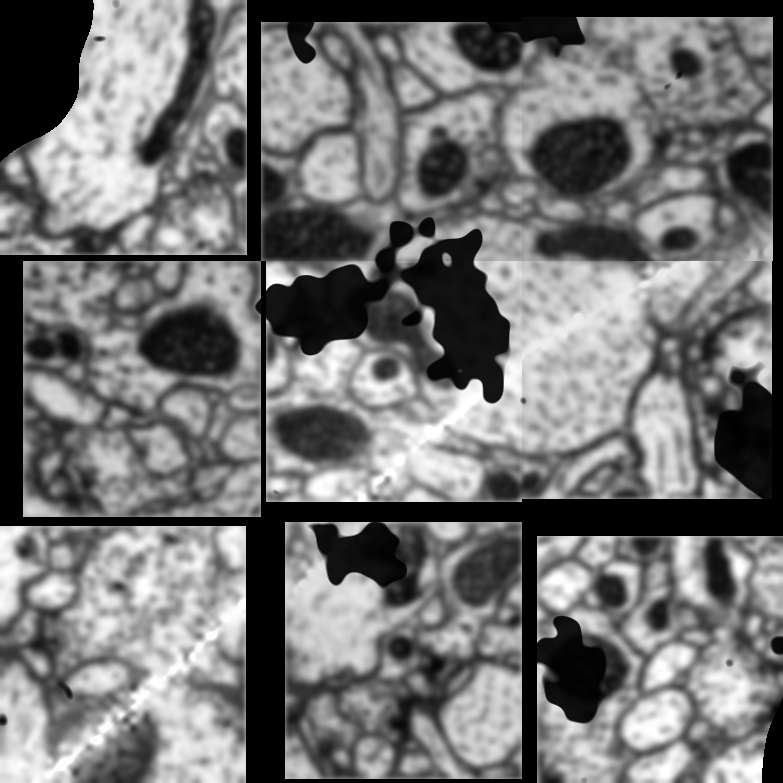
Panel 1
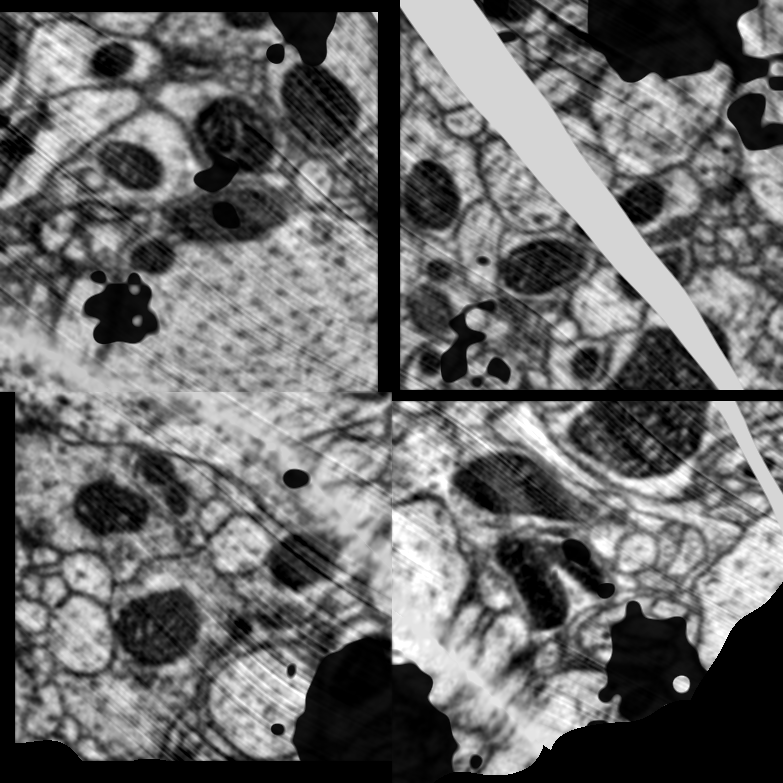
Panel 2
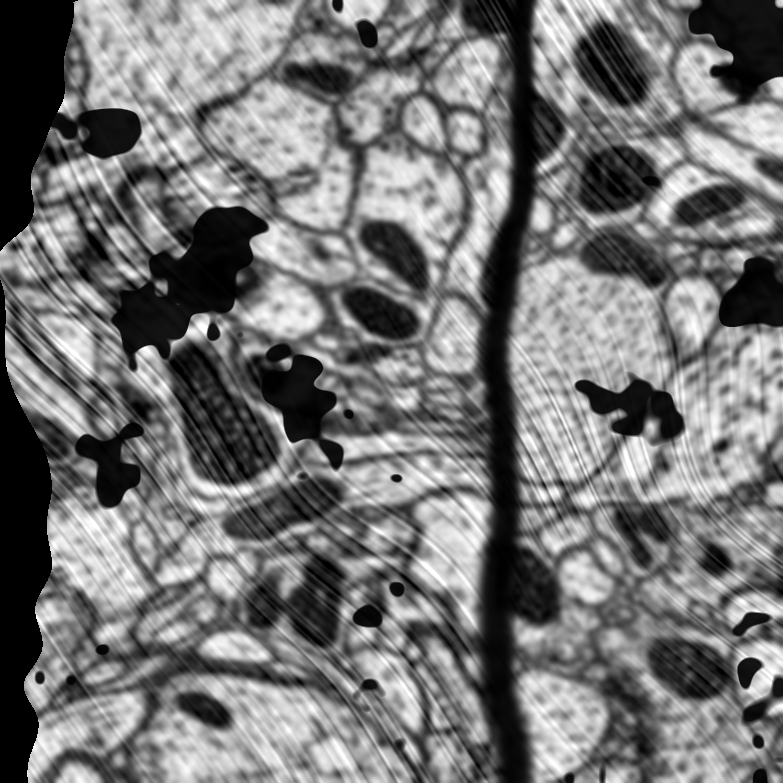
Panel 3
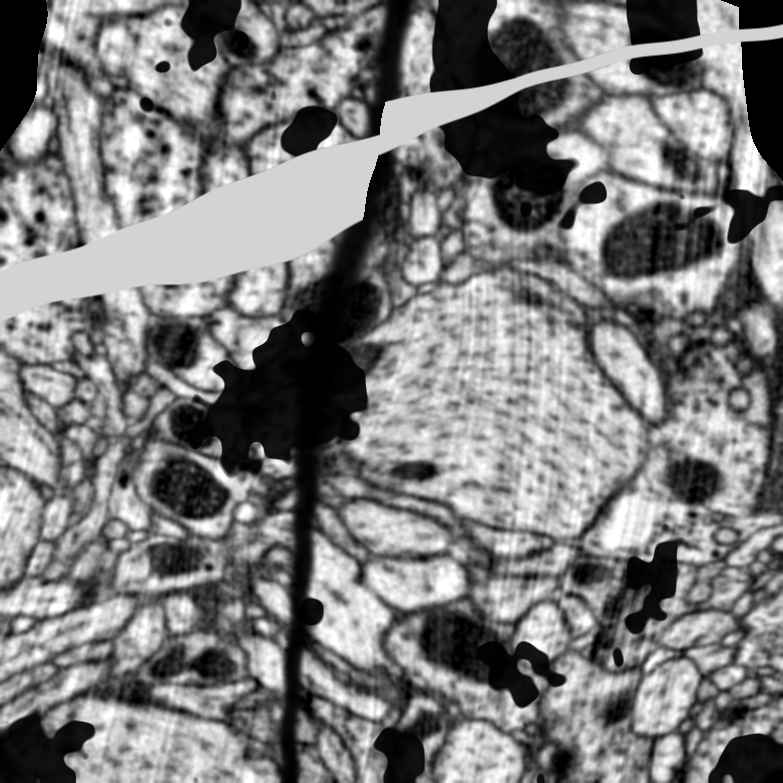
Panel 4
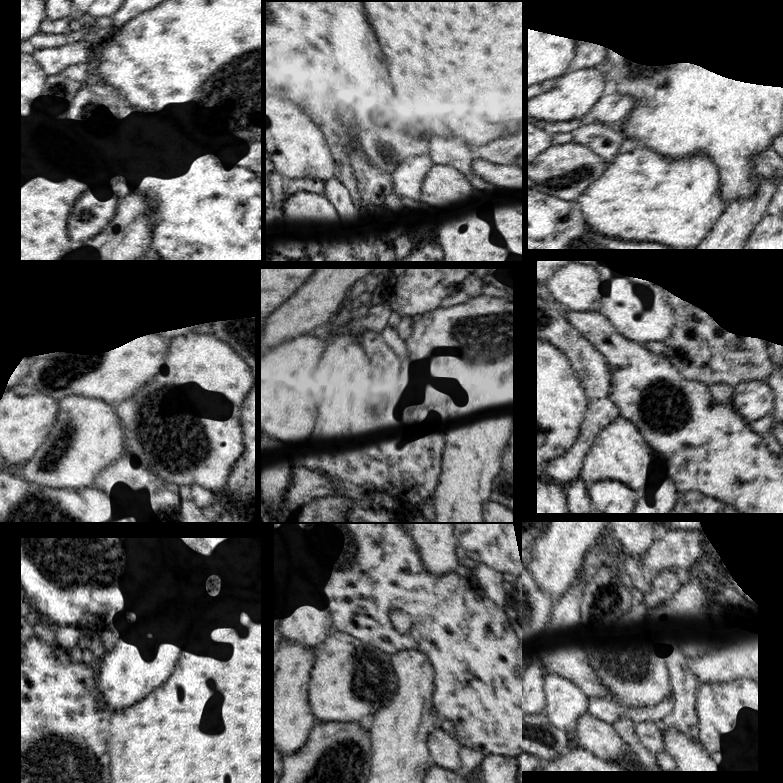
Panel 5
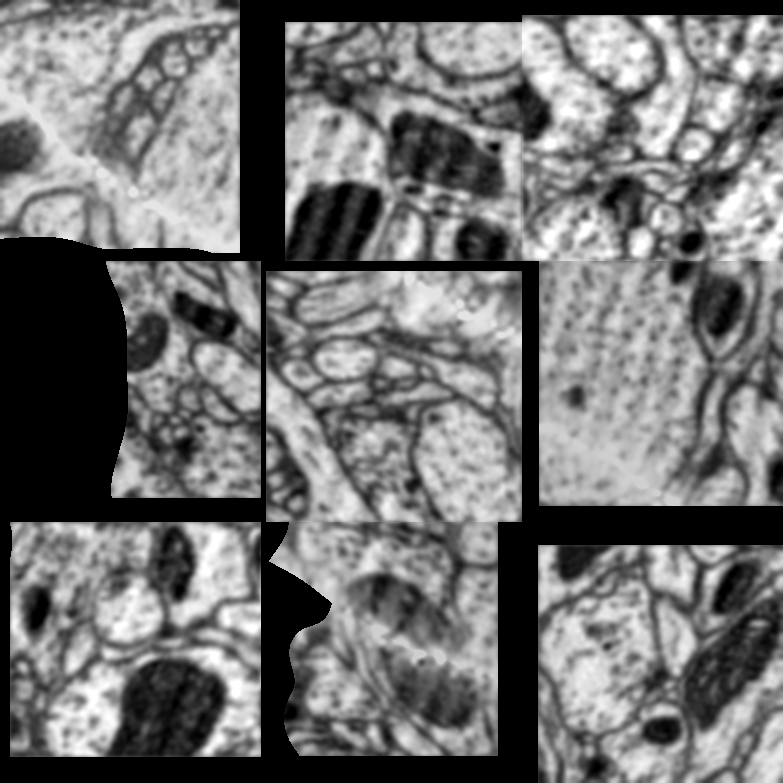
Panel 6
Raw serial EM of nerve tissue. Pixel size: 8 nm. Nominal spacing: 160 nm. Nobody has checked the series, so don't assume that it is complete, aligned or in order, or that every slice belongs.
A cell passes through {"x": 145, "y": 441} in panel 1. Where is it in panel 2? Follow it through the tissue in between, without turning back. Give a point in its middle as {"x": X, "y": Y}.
{"x": 637, "y": 554}

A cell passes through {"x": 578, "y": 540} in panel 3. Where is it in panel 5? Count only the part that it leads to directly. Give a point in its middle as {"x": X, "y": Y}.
{"x": 507, "y": 176}

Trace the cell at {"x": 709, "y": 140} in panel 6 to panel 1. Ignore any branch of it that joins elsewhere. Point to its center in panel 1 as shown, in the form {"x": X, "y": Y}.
{"x": 412, "y": 91}

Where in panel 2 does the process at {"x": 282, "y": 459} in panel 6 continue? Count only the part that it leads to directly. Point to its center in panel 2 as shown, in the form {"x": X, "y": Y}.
{"x": 46, "y": 713}

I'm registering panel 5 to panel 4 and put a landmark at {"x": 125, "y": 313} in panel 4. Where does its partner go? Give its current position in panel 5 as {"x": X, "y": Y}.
{"x": 413, "y": 658}

